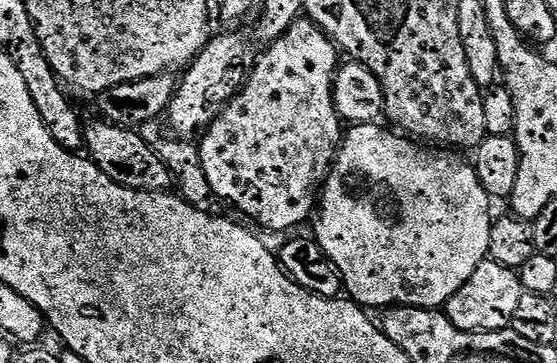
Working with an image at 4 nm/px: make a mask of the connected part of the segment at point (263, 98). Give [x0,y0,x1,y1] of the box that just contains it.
[199,16,343,230]

